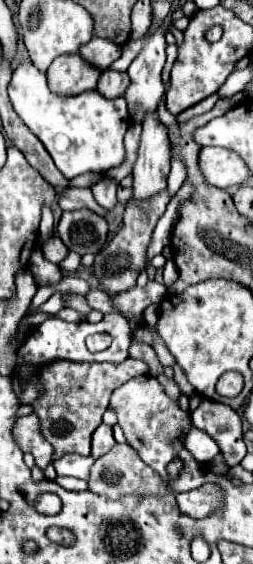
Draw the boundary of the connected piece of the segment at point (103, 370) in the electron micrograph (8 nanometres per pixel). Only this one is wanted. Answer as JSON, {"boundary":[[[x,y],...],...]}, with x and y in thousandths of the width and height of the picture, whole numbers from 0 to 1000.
{"boundary":[[[502,635],[478,645],[407,644],[296,644],[265,638],[209,642],[178,656],[162,656],[162,677],[178,663],[178,699],[154,713],[130,713],[138,734],[162,741],[162,766],[209,787],[217,812],[304,801],[328,809],[360,805],[360,770],[399,752],[407,730],[431,720],[431,706],[447,691],[494,674],[526,667],[565,667],[589,660],[581,642]]]}

